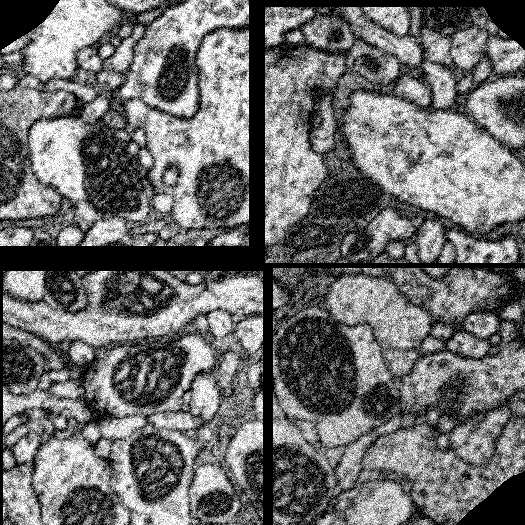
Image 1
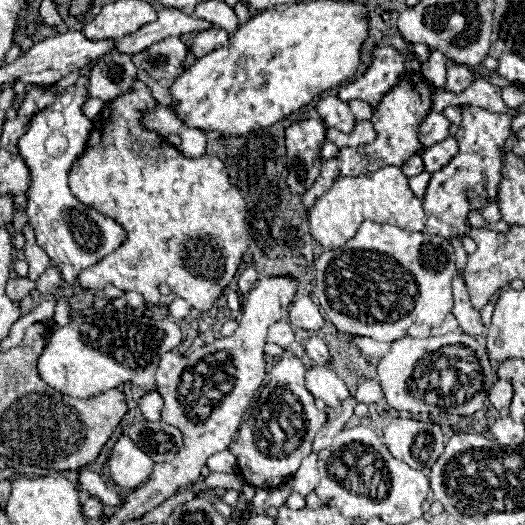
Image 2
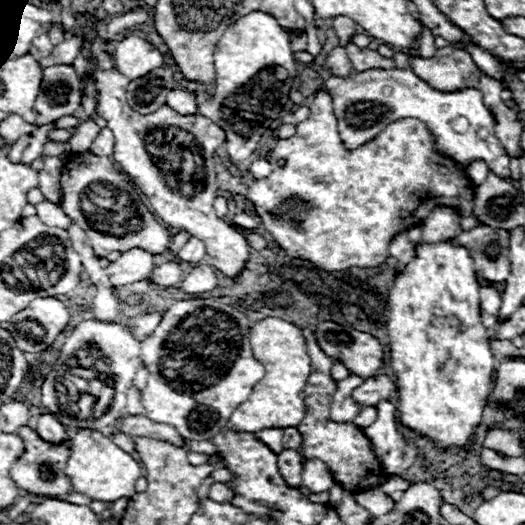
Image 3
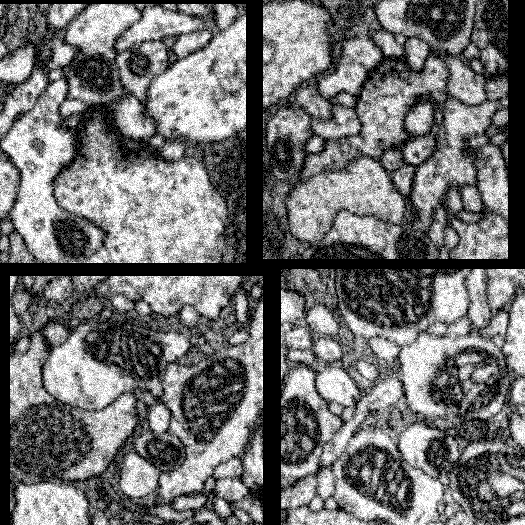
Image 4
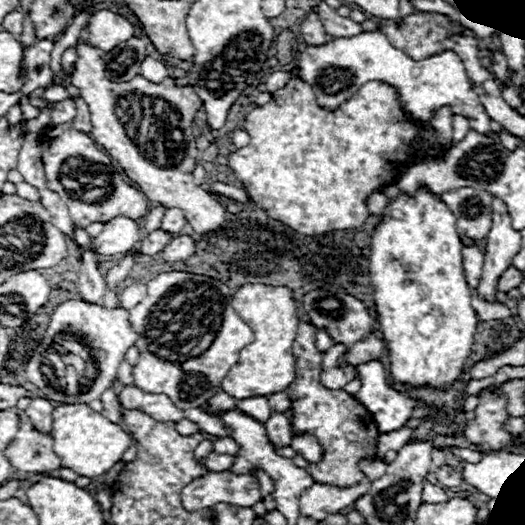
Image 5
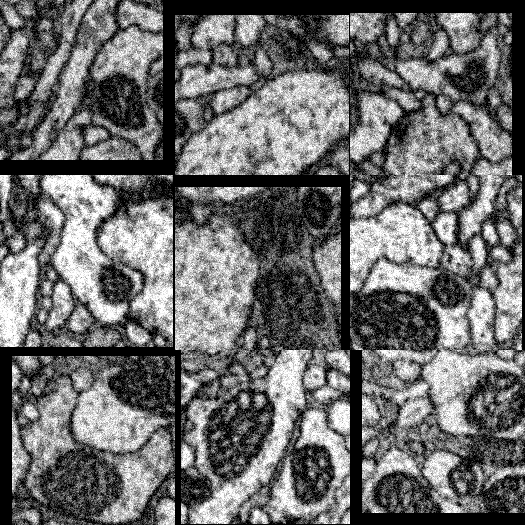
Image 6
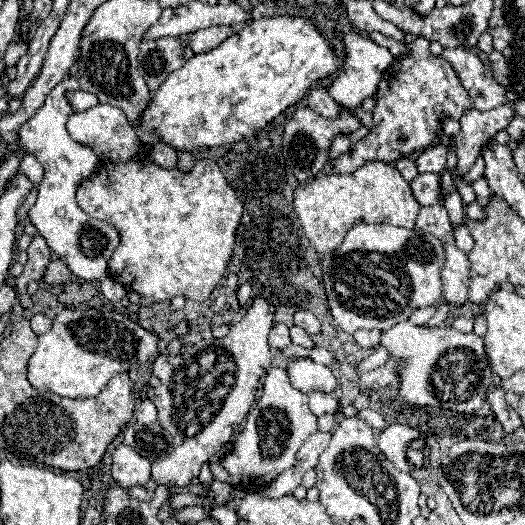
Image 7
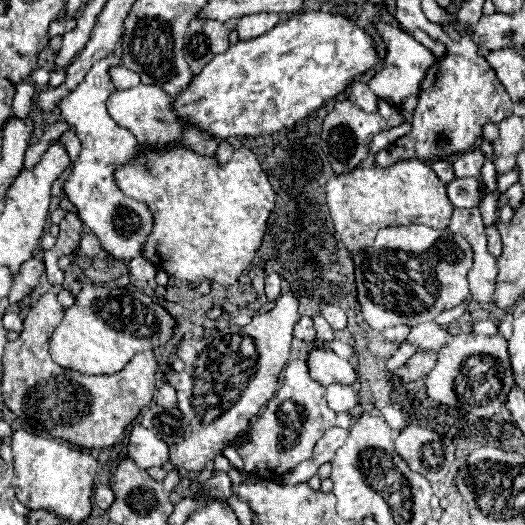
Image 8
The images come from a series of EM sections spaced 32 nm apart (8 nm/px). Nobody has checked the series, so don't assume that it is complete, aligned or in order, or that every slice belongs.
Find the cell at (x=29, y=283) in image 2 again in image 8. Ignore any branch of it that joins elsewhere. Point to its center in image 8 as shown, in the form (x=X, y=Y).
(x=31, y=271)

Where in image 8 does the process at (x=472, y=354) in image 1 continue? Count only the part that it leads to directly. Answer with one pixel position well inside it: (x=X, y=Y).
(x=469, y=165)

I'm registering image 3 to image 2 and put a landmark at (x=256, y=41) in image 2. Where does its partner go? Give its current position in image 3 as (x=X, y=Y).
(x=470, y=349)

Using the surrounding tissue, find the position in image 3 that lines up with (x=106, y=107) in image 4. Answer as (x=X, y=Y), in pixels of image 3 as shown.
(x=466, y=202)

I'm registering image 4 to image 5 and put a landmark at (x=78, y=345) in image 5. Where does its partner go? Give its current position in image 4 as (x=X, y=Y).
(x=449, y=379)

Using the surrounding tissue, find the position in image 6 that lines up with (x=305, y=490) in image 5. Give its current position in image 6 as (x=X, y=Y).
(x=489, y=160)

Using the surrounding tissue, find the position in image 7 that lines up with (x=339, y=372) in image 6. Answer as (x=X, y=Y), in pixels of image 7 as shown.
(x=305, y=330)

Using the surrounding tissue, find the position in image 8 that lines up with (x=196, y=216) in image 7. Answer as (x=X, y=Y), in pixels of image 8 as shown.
(x=230, y=202)

